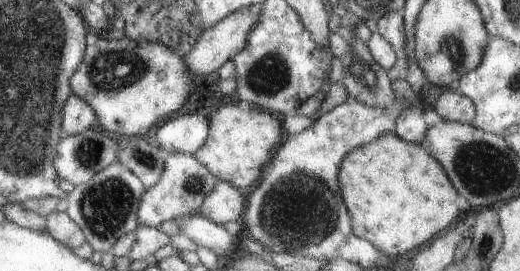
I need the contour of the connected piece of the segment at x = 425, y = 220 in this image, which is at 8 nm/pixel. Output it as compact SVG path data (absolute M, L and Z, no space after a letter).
M391 130L380 133L373 141L350 149L339 162L336 173L340 196L348 211L351 233L367 240L383 255L401 255L443 233L452 223L462 216L457 212L453 189L446 173L421 147L398 138Z

